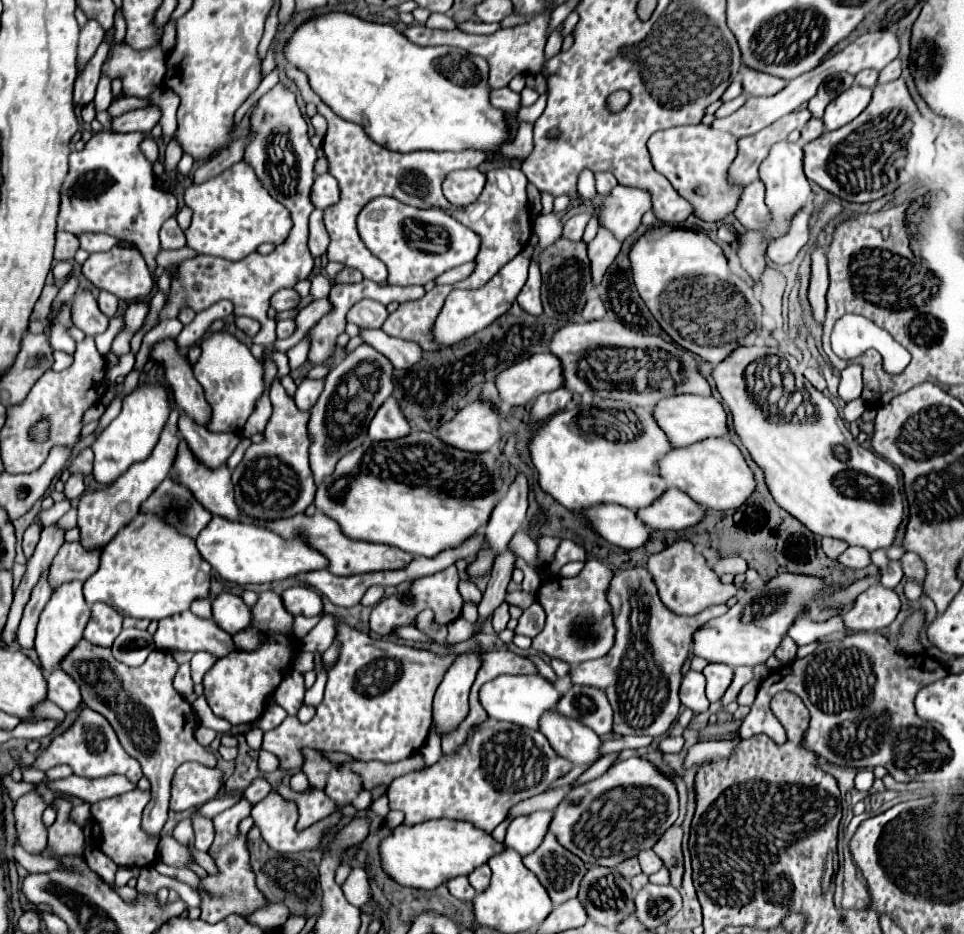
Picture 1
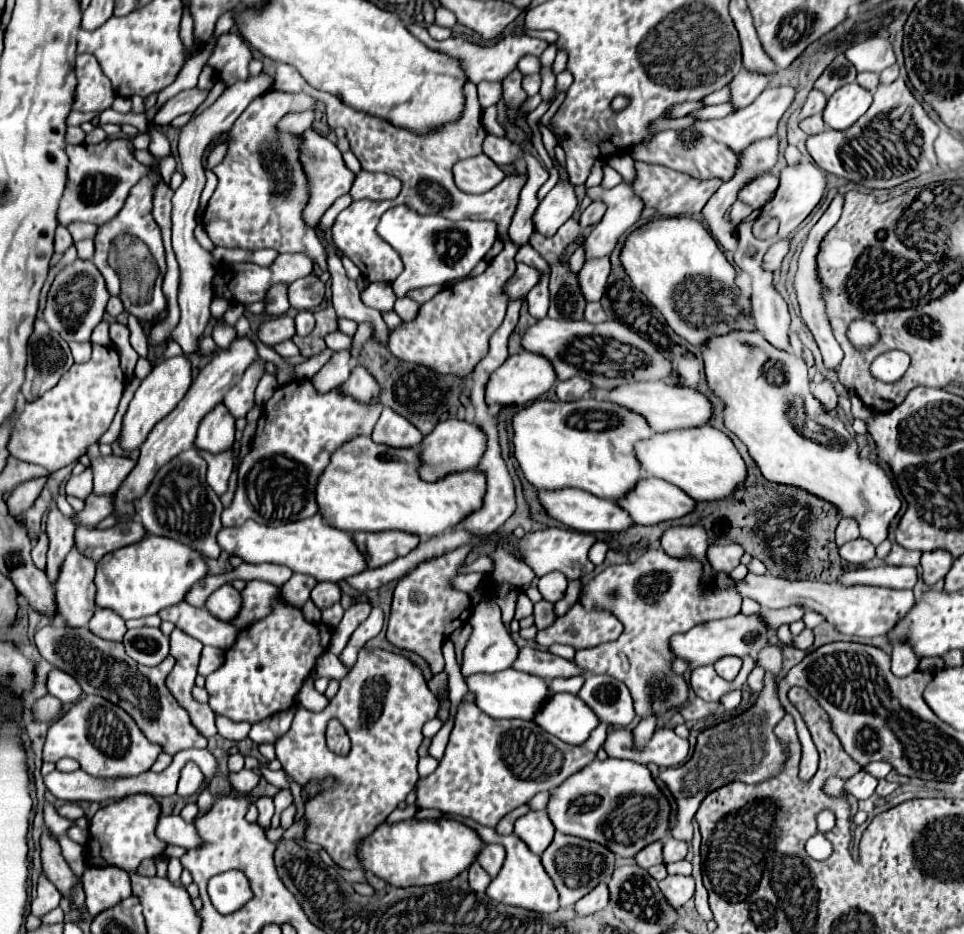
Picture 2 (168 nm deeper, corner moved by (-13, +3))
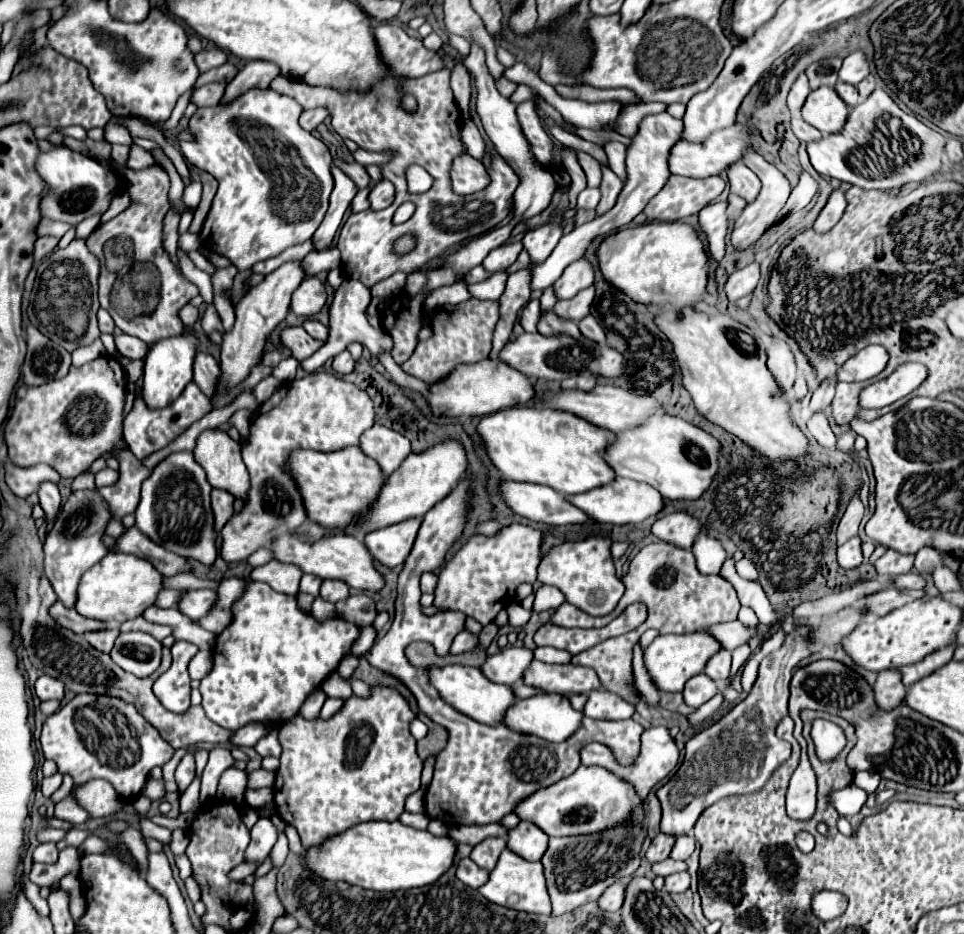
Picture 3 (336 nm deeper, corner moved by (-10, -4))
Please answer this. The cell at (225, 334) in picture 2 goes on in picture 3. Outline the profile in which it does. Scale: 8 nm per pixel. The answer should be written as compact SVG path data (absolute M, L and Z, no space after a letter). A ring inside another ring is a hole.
M210 305L210 307L206 309L204 319L202 319L202 329L204 329L206 333L212 333L212 331L216 331L216 329L222 331L222 321L220 321L220 317L218 317L214 305Z

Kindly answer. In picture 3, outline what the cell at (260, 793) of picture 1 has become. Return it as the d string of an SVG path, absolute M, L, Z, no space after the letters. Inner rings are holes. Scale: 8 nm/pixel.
M258 819L258 823L252 827L252 841L246 849L246 863L262 865L264 859L270 855L274 843L278 841L278 829L270 819Z

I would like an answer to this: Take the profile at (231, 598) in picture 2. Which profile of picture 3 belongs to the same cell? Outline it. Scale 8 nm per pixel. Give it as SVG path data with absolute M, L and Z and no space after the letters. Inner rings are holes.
M198 589L198 591L184 591L178 599L178 611L182 611L182 615L190 617L192 621L196 621L198 617L204 617L210 607L216 601L216 593L214 589Z

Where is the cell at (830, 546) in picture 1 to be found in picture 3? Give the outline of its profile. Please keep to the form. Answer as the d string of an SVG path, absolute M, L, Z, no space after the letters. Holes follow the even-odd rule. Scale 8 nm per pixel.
M854 495L848 503L848 509L846 509L840 525L838 525L838 545L844 545L848 539L858 535L858 527L860 527L862 517L864 517L864 505L858 499L858 495Z

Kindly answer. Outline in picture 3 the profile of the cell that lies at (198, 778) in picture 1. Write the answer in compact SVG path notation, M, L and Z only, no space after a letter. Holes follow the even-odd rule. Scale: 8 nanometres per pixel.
M188 751L188 753L182 757L182 761L178 763L178 767L176 767L176 783L178 783L178 789L184 791L184 789L192 783L194 775L196 775L194 757L192 757L192 753Z

